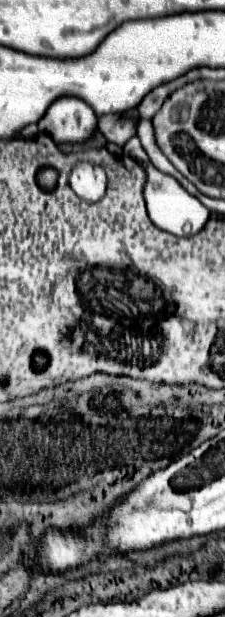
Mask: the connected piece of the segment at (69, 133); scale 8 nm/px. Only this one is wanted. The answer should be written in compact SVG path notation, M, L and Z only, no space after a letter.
M76 98L56 100L38 122L40 132L54 138L56 144L82 144L96 136L98 118L88 104Z

